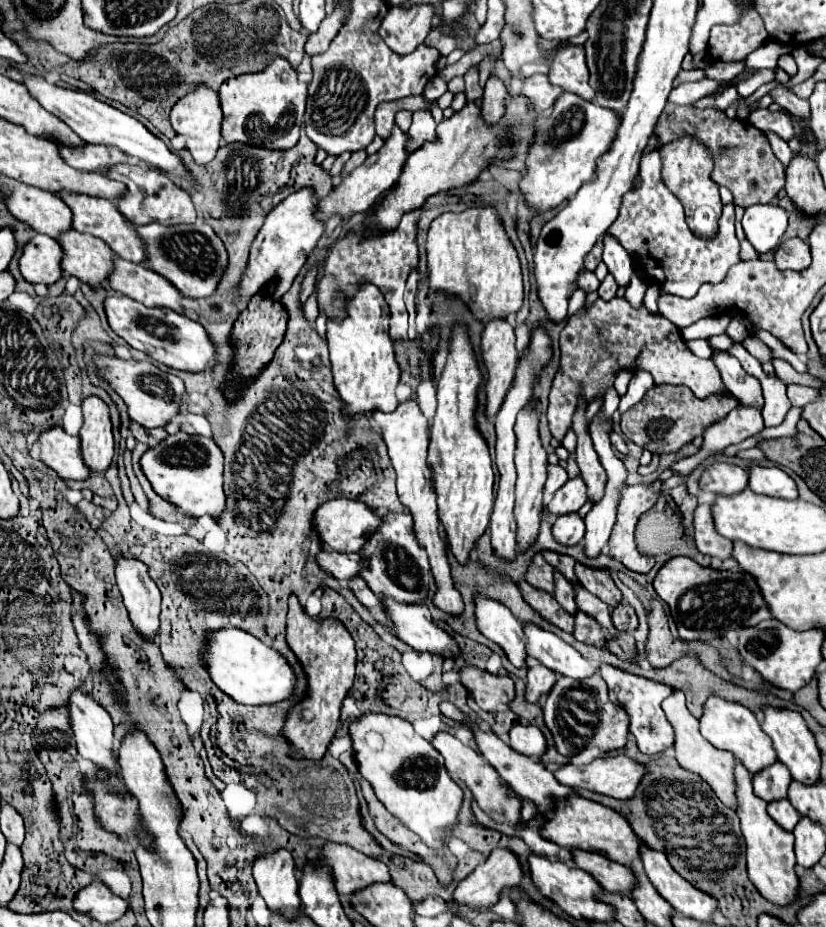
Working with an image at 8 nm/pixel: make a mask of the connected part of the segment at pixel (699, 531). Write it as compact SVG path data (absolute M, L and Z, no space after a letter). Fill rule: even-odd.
M699 504L693 512L693 528L695 528L695 546L701 554L715 556L721 560L727 560L731 556L731 540L721 538L713 526L711 518L711 506Z

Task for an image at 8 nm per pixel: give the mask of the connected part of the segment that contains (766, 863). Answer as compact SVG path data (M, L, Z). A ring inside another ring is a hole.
M737 762L735 766L735 780L737 780L737 816L741 820L741 830L747 842L747 870L749 878L755 888L761 892L775 906L789 906L797 900L799 894L799 878L795 874L795 852L793 852L793 834L785 832L777 822L771 820L767 814L767 802L753 794L751 776Z

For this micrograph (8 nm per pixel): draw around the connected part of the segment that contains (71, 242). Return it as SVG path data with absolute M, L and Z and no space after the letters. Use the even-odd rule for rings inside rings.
M77 230L61 234L57 242L63 248L63 272L91 286L101 286L107 282L107 276L113 270L115 254L113 250L109 250L109 246L105 246L105 242Z

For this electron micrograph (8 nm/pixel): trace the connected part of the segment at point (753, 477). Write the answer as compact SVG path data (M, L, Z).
M749 466L747 486L757 494L765 494L773 498L795 500L799 496L793 478L777 466Z

